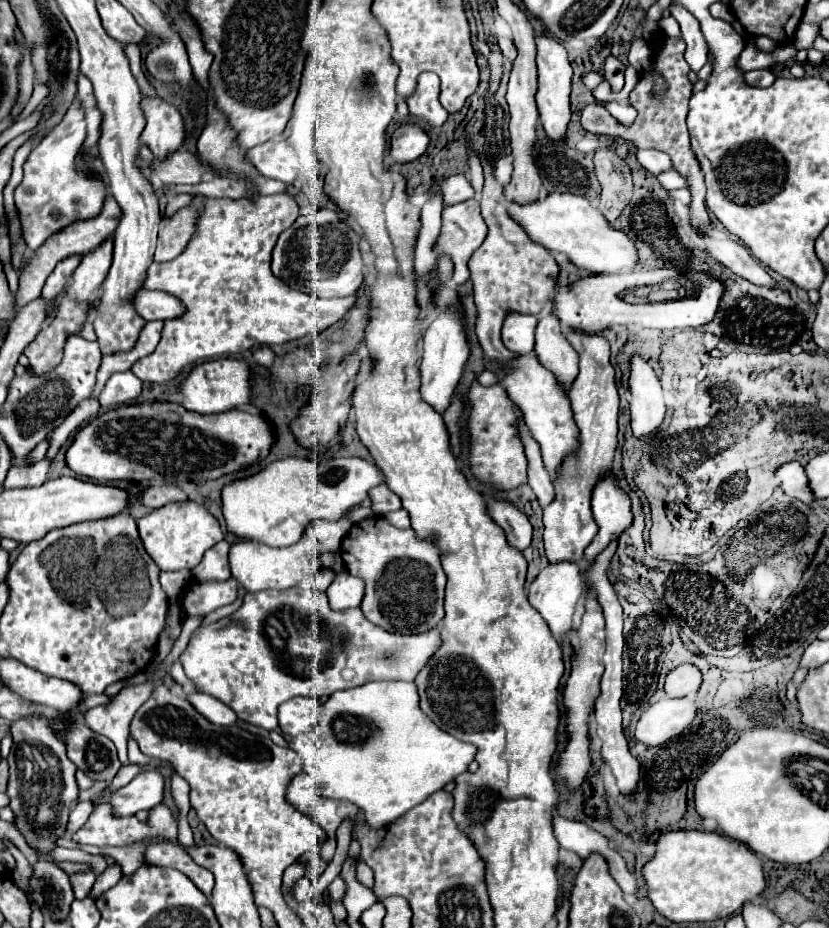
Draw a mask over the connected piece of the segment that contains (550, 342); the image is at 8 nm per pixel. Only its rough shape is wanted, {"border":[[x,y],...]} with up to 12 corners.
{"border":[[556,316],[538,322],[534,350],[564,394],[578,372],[578,352]]}

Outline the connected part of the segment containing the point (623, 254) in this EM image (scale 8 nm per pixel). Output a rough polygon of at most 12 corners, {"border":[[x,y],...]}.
{"border":[[548,194],[510,216],[594,274],[632,272],[638,250],[584,196]]}

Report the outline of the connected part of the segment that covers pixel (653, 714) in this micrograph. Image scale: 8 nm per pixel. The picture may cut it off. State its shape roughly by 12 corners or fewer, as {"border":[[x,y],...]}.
{"border":[[664,698],[636,724],[636,738],[660,746],[696,718],[692,698]]}

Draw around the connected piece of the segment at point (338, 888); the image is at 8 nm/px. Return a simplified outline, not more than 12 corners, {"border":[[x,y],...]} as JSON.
{"border":[[340,876],[328,886],[332,900],[342,902],[346,882]]}

